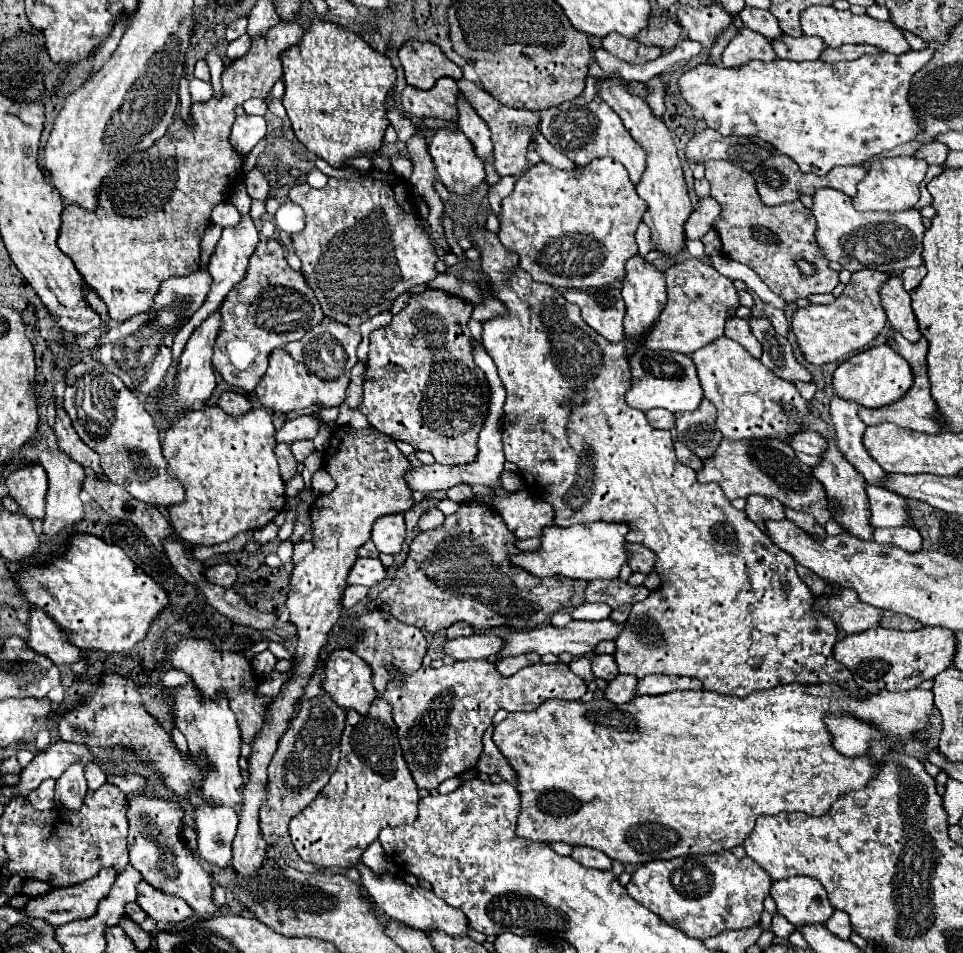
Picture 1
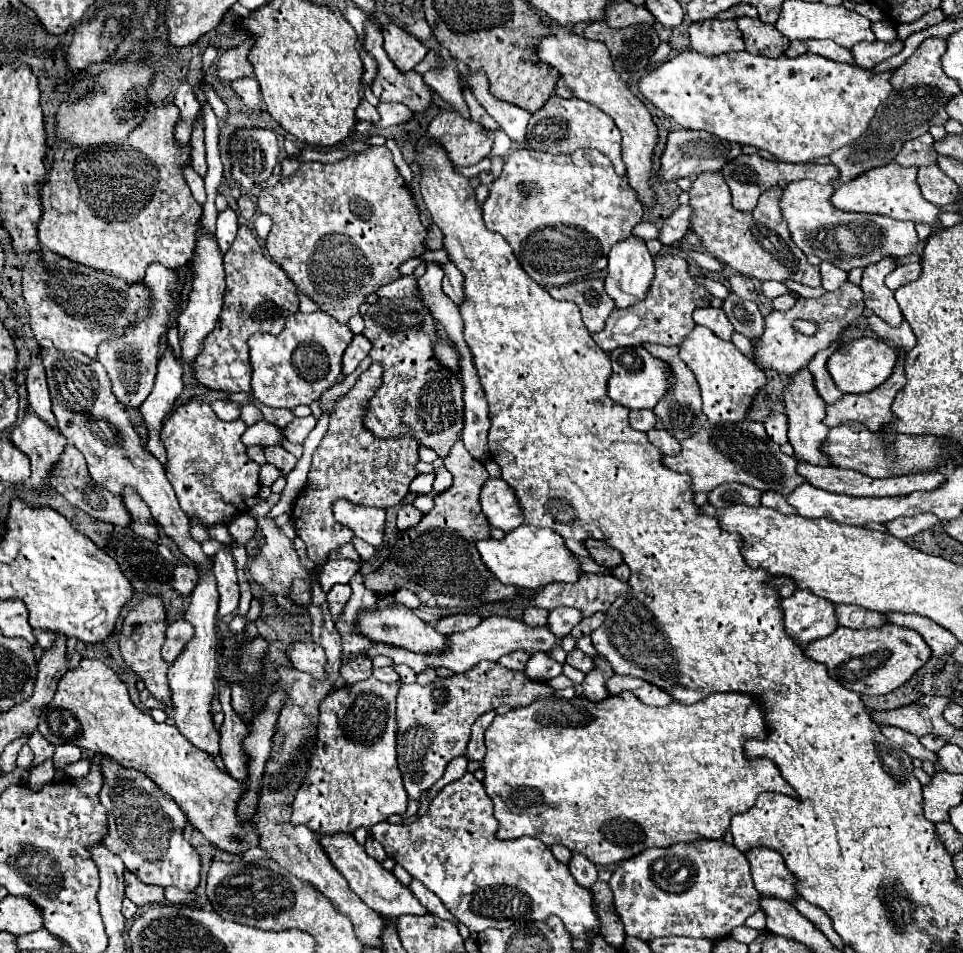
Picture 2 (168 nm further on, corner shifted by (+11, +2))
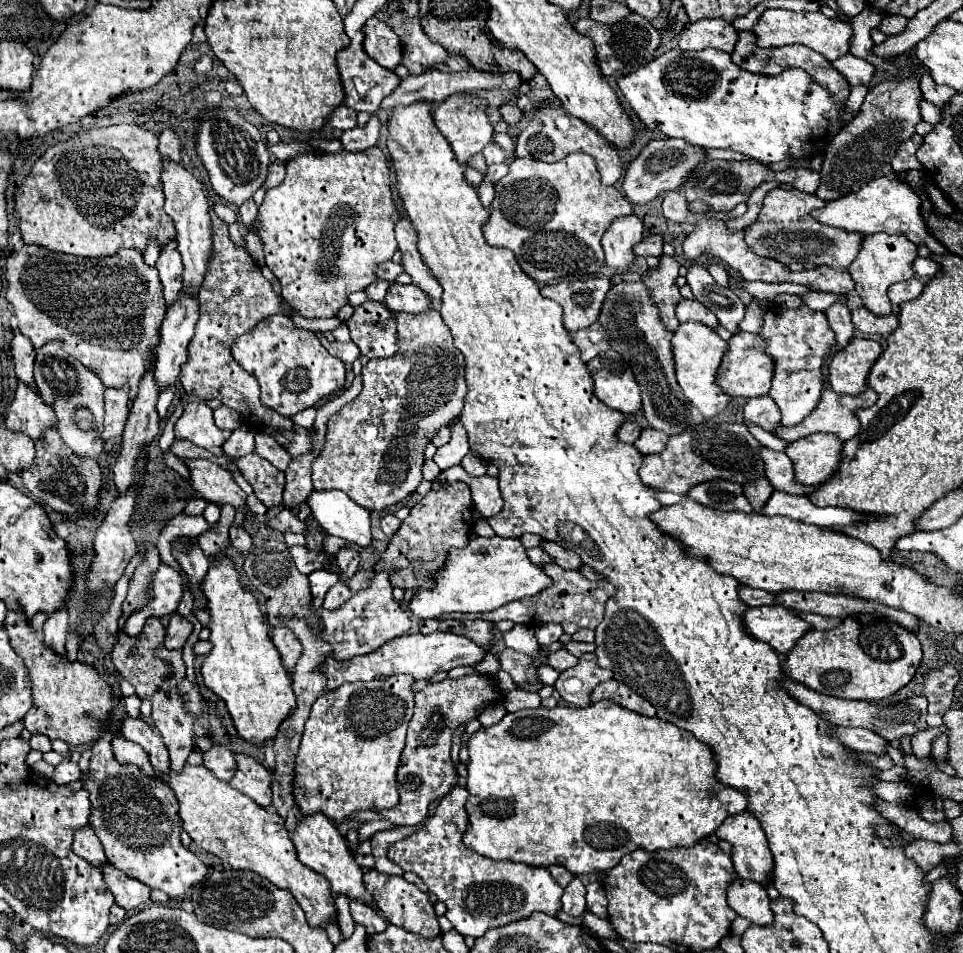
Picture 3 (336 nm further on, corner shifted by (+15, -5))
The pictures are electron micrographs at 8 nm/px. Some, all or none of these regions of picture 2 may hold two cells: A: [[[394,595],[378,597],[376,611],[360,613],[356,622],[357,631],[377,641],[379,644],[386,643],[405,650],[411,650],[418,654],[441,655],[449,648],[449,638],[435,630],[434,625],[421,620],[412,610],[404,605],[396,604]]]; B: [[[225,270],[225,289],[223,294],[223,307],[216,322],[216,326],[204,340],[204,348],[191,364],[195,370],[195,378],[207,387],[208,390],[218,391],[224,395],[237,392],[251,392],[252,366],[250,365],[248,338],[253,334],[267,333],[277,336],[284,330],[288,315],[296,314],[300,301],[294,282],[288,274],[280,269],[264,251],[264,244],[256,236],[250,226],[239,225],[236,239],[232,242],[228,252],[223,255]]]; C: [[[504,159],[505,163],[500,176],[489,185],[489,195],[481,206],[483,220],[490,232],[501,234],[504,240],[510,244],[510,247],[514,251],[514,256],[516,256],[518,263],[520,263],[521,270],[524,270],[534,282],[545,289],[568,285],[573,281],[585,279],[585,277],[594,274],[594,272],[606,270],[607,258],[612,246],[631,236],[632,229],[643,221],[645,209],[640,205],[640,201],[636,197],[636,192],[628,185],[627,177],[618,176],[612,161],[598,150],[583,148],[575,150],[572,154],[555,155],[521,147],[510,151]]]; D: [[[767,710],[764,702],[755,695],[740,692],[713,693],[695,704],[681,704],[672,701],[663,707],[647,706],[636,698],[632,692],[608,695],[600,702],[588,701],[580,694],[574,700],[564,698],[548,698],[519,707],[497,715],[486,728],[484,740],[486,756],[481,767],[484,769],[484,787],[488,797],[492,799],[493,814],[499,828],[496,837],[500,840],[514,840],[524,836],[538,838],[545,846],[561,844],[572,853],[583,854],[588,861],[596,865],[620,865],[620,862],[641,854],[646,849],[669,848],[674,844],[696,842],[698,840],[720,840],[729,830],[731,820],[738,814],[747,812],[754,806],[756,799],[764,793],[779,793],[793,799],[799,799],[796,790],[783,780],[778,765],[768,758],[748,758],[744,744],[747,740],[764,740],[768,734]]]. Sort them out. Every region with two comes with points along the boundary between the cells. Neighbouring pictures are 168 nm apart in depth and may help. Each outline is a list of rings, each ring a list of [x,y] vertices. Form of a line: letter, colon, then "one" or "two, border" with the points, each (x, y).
A: one
B: one
C: one
D: one

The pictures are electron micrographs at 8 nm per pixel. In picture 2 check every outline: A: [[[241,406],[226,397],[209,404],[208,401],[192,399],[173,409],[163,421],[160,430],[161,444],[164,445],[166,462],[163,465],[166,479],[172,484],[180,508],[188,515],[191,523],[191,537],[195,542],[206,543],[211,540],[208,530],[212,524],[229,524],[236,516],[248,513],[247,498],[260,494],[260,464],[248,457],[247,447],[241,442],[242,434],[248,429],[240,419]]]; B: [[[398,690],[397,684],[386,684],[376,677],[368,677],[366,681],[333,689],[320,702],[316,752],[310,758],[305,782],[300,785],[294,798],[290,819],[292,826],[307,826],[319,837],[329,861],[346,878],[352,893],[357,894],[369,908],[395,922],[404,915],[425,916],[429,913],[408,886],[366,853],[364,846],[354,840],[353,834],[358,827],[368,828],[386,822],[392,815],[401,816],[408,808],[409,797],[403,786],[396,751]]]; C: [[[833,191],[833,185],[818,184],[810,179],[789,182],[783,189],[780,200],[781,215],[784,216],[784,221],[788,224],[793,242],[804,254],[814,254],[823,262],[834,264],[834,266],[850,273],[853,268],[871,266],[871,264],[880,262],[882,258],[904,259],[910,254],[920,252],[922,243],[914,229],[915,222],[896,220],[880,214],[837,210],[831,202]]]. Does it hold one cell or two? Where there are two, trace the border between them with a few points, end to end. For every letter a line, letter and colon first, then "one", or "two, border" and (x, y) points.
A: two, border (211, 404), (211, 409), (222, 419), (239, 418)
B: two, border (352, 835), (333, 833), (324, 834), (319, 837)
C: one

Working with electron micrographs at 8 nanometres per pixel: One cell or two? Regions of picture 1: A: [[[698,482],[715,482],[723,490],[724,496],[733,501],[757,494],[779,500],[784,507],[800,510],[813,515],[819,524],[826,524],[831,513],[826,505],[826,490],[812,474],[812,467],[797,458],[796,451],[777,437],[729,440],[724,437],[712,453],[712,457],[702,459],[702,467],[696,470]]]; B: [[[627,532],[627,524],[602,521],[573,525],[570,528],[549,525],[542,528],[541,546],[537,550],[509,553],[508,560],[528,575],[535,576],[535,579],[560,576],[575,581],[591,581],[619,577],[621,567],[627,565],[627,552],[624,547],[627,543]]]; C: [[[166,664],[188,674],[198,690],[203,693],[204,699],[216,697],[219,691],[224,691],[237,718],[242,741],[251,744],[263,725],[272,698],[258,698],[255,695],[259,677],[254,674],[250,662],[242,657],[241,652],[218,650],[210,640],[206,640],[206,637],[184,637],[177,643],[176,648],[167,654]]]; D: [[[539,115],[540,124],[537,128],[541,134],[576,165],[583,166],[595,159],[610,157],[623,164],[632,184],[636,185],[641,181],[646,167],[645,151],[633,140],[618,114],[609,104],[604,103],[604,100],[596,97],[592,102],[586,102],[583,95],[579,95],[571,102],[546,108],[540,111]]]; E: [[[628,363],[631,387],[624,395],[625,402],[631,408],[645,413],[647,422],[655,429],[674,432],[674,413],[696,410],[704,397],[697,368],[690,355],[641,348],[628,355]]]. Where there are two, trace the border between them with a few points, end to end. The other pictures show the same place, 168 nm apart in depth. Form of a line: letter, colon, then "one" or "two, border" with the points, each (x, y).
A: one
B: one
C: one
D: one
E: two, border (645, 413), (651, 408), (659, 407), (673, 413)

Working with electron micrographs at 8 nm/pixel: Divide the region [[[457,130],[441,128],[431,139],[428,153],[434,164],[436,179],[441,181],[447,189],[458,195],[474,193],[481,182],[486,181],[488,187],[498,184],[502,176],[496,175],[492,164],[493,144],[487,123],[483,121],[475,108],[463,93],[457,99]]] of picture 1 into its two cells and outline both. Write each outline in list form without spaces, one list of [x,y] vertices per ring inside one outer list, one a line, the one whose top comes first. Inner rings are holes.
[[[463,93],[458,94],[457,110],[457,126],[460,132],[463,132],[463,134],[469,138],[478,156],[486,162],[485,181],[488,187],[498,184],[502,176],[496,175],[495,168],[492,164],[493,144],[487,123],[479,117],[475,108],[473,108],[472,104],[470,104],[470,101]]]
[[[441,128],[431,139],[428,153],[434,164],[436,179],[441,181],[447,189],[458,195],[470,195],[474,193],[481,182],[485,181],[486,162],[478,156],[469,138],[457,130]]]

